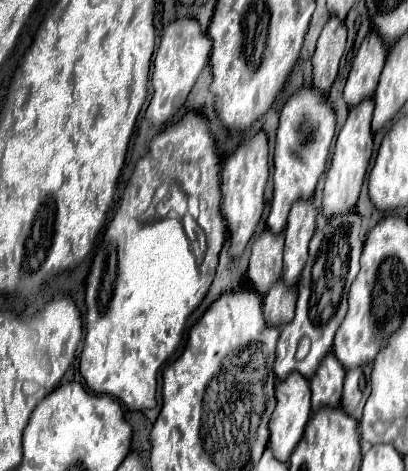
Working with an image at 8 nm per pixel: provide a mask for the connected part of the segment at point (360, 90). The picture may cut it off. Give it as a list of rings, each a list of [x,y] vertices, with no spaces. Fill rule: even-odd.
[[[371,30],[351,62],[351,72],[345,84],[345,102],[349,106],[355,106],[357,102],[373,96],[385,58],[387,48],[383,38],[377,34],[377,30]]]

